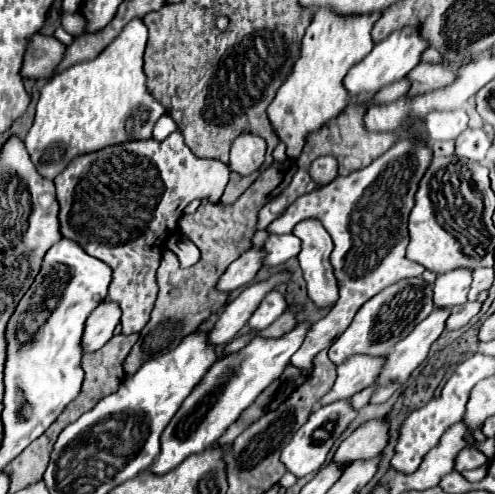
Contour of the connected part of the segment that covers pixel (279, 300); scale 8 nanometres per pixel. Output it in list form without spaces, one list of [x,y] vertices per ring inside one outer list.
[[[276,290],[268,292],[264,296],[264,300],[260,302],[260,306],[256,308],[256,312],[250,316],[248,326],[252,330],[262,330],[262,328],[270,326],[286,310],[286,306],[288,304],[286,304],[286,300],[284,300],[284,296],[280,292],[276,292]]]

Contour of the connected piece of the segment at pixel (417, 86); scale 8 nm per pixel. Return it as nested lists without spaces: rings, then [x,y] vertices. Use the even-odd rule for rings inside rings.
[[[420,62],[408,78],[412,80],[410,92],[432,92],[434,88],[444,88],[446,84],[454,82],[454,70],[444,68],[442,64],[430,64],[430,62]]]

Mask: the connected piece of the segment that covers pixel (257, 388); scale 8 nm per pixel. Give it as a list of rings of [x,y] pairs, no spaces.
[[[300,322],[292,332],[284,334],[282,338],[254,338],[244,350],[218,360],[206,372],[194,392],[184,400],[182,408],[174,414],[174,420],[170,420],[170,424],[166,426],[166,432],[162,432],[162,448],[154,464],[150,466],[150,472],[162,476],[184,462],[188,456],[200,454],[210,448],[212,442],[218,440],[226,432],[226,428],[236,422],[240,414],[258,398],[258,394],[282,376],[292,354],[300,348],[306,332],[308,324]]]

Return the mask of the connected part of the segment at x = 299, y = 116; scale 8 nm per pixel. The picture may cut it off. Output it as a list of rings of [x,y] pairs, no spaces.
[[[322,8],[322,12],[314,14],[302,40],[300,58],[268,106],[268,118],[274,132],[282,142],[288,142],[288,158],[298,158],[306,144],[306,136],[338,116],[348,104],[348,90],[342,80],[348,68],[358,64],[372,50],[374,42],[370,30],[380,16],[382,12],[374,12],[374,16],[338,16],[330,12],[330,8]]]

